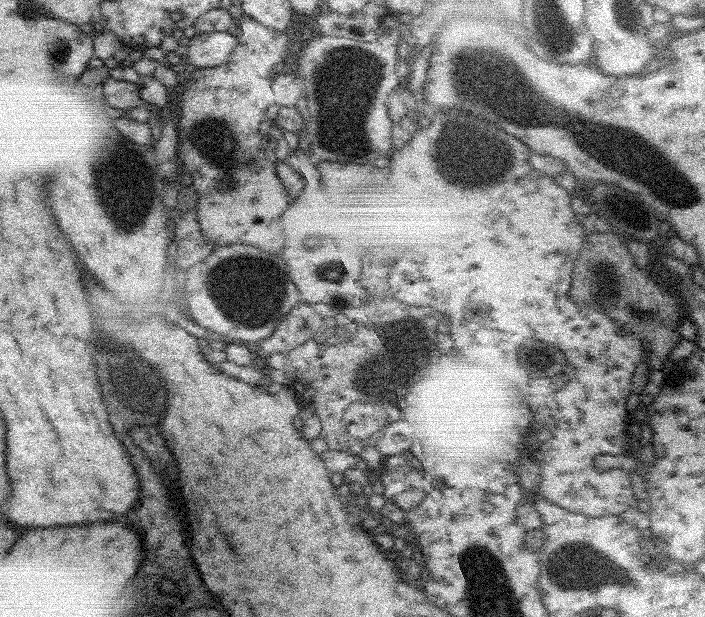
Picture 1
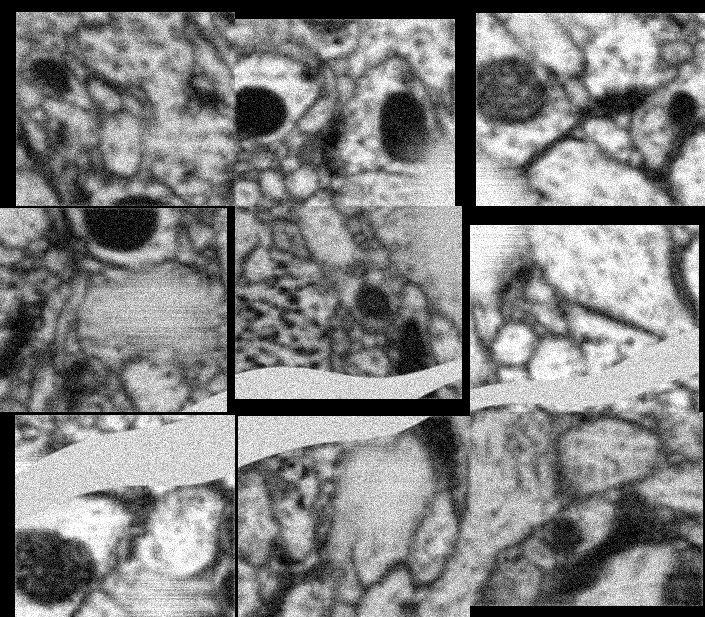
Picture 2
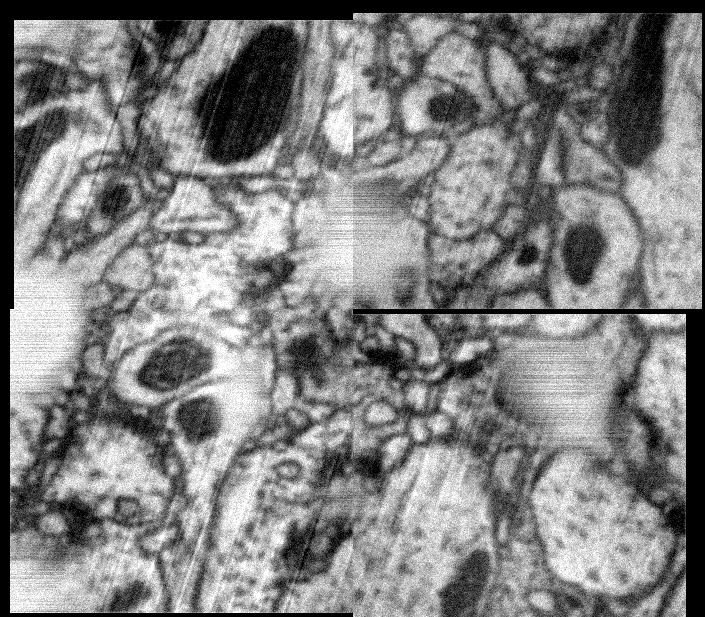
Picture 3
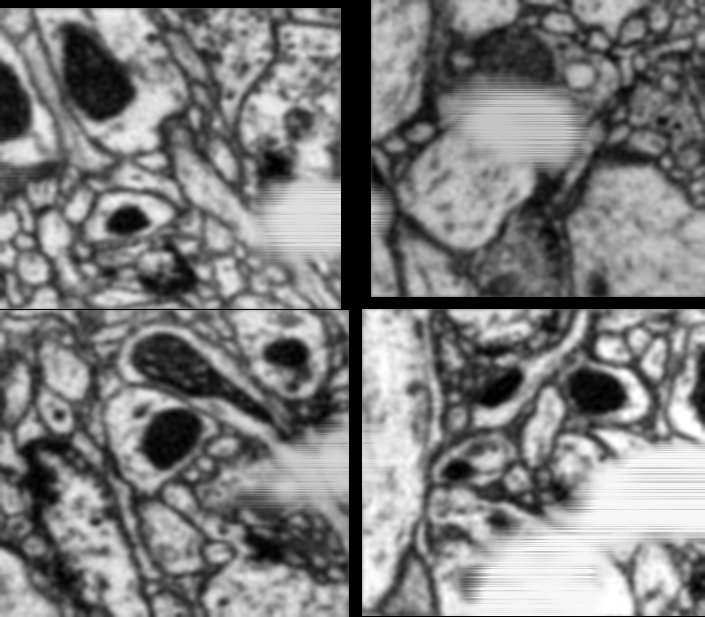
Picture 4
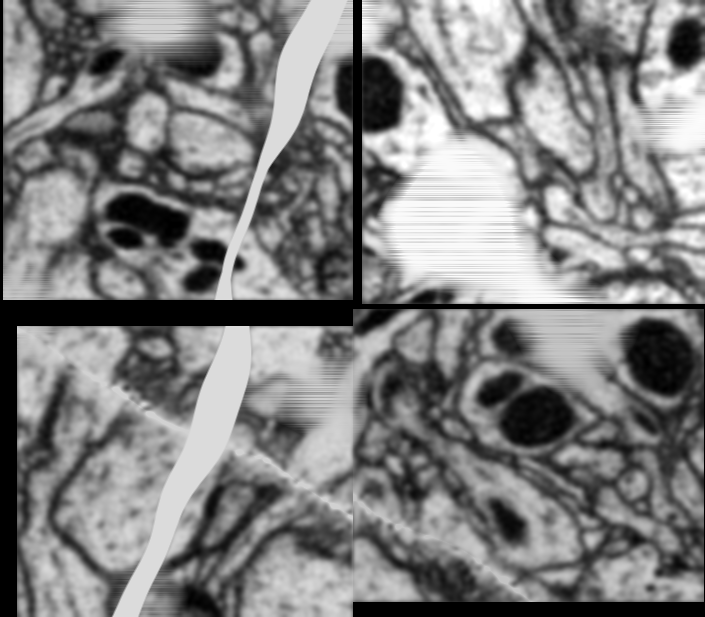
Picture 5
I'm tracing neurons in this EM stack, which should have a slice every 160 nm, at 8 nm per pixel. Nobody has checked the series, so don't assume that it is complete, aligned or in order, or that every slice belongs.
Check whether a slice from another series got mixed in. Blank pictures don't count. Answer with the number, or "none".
2

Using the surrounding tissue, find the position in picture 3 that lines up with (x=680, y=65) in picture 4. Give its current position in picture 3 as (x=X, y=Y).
(x=376, y=391)

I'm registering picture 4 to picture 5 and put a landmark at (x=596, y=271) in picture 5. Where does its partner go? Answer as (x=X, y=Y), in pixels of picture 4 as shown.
(x=210, y=280)

